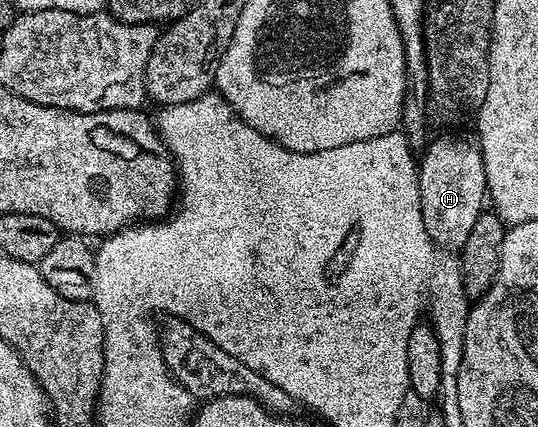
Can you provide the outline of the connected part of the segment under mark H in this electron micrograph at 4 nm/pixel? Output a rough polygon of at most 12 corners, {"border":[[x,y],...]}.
{"border":[[446,132],[417,163],[424,228],[462,251],[488,202],[482,145]]}

